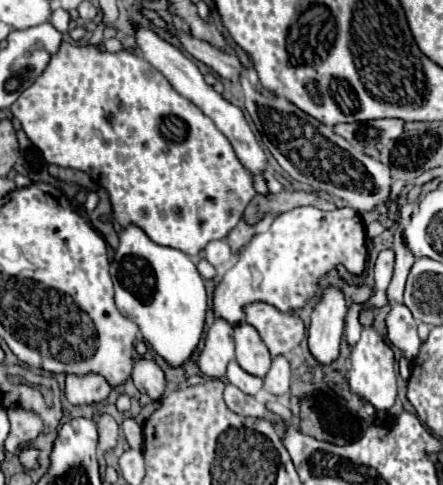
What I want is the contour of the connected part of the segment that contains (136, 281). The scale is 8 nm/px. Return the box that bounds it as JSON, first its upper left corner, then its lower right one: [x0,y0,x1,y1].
[111,225,207,367]

